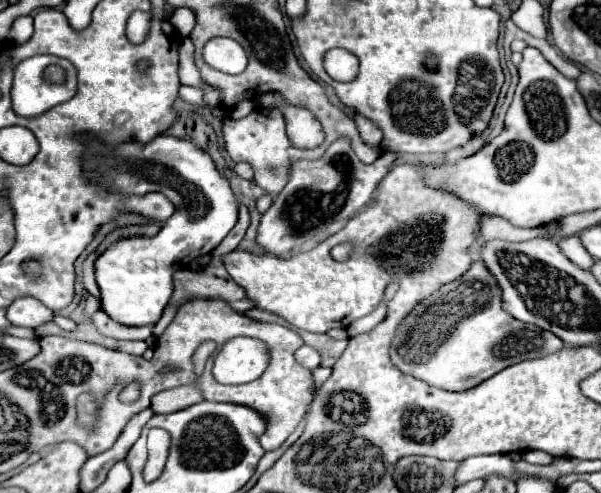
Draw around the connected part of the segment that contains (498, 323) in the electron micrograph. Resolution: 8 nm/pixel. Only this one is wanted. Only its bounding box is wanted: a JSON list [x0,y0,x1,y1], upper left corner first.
[390,260,564,392]

